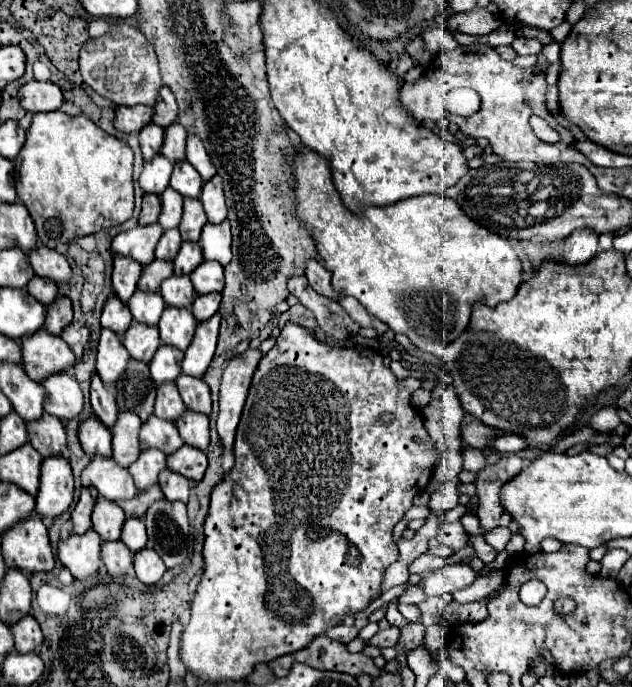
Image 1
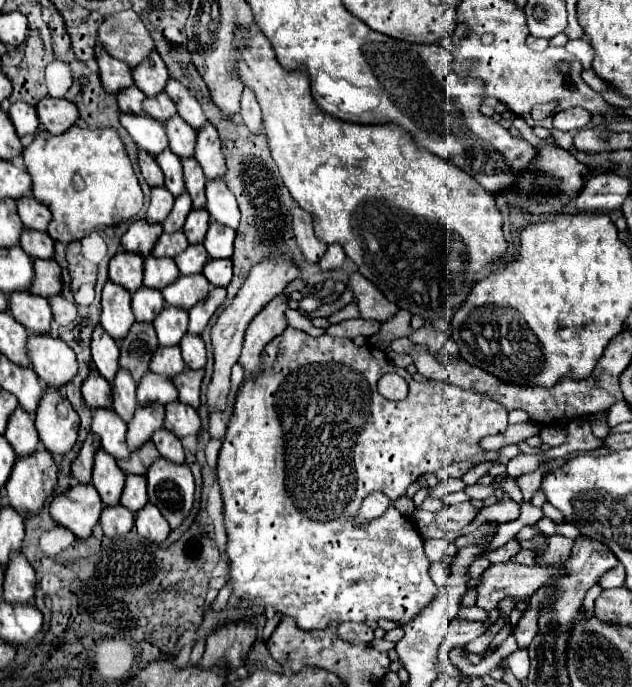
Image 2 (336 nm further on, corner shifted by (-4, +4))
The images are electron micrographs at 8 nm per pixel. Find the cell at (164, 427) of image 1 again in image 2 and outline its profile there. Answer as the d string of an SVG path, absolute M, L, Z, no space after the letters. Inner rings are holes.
M144 374L144 378L138 384L138 404L150 404L150 402L162 402L168 404L172 400L178 400L176 386L172 384L170 378L160 378L160 374Z

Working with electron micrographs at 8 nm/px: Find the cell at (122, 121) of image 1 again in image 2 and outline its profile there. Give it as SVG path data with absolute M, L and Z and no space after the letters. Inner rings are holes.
M100 40L96 42L96 58L100 64L100 80L102 80L102 86L106 92L116 94L134 84L132 70L128 68L128 64L108 56L104 46L100 46Z

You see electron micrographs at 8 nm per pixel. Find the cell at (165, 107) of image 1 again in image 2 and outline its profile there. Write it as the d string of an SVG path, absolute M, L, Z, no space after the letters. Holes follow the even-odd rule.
M156 50L148 54L148 58L132 68L134 84L146 94L146 96L156 96L164 90L166 80L168 80L168 70L164 66L164 60L158 56Z

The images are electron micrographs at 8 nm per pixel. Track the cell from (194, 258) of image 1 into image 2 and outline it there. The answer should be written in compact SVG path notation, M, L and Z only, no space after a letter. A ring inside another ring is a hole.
M190 210L188 218L186 218L186 224L184 224L184 234L188 238L190 244L198 244L204 240L206 236L206 230L208 230L208 224L210 224L210 216L208 216L208 210Z

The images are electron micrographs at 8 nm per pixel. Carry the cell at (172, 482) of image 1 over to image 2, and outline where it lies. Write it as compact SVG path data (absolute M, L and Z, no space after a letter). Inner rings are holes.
M160 428L156 432L156 436L152 436L152 442L156 444L158 452L168 458L170 462L176 462L176 464L182 464L184 462L184 448L182 448L182 442L166 428Z

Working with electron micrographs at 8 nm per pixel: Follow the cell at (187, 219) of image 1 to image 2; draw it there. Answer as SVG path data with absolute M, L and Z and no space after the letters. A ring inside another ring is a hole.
M186 158L186 160L182 160L182 168L184 168L186 190L192 196L194 208L204 208L206 206L206 196L204 196L206 178L204 178L202 166L196 162L196 158Z

